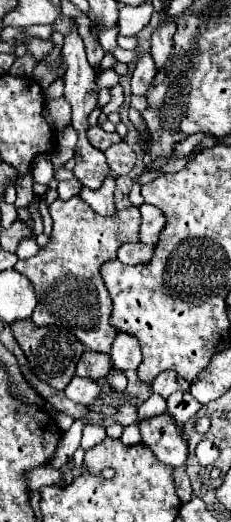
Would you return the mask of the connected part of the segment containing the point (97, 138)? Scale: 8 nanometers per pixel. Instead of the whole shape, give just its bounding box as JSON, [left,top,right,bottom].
[87,126,123,152]

